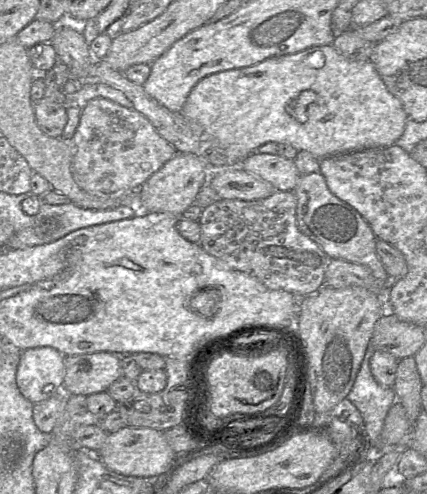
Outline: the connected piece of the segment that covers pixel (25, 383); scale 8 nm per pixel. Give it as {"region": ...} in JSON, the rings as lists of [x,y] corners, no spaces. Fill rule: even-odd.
{"region":[[[43,346],[22,351],[16,372],[21,394],[32,404],[62,392],[65,357],[56,349]]]}

